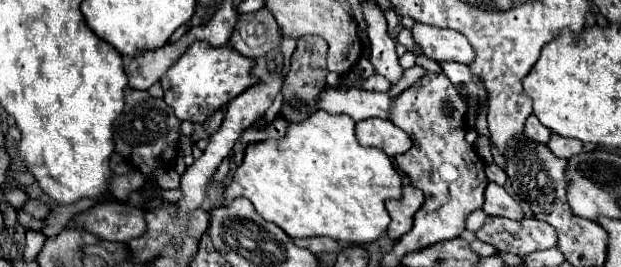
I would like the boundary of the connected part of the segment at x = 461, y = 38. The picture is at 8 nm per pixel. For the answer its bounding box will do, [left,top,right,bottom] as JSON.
[411,23,475,65]

